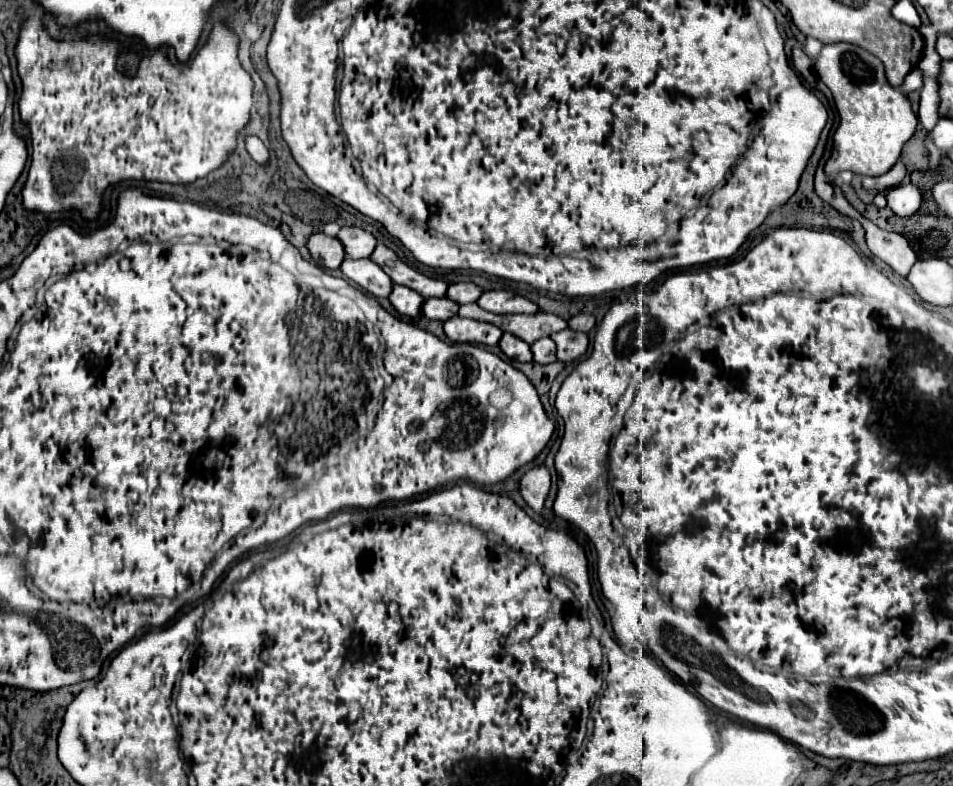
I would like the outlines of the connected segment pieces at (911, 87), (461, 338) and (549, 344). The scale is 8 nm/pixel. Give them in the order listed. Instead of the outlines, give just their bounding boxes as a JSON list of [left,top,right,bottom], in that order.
[[904,68,923,94],[444,316,502,346],[532,338,556,364]]

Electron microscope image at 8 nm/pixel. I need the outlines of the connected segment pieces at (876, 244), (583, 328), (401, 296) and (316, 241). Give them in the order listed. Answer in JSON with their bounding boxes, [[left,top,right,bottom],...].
[[850,214,918,278],[568,314,596,332],[390,286,424,318],[308,232,346,270]]

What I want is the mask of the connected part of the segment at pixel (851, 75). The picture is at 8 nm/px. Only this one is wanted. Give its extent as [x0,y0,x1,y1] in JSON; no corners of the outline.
[814,44,918,176]

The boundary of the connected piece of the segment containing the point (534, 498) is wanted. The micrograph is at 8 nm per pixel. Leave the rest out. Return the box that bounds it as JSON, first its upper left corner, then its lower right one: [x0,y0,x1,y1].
[520,464,550,512]

